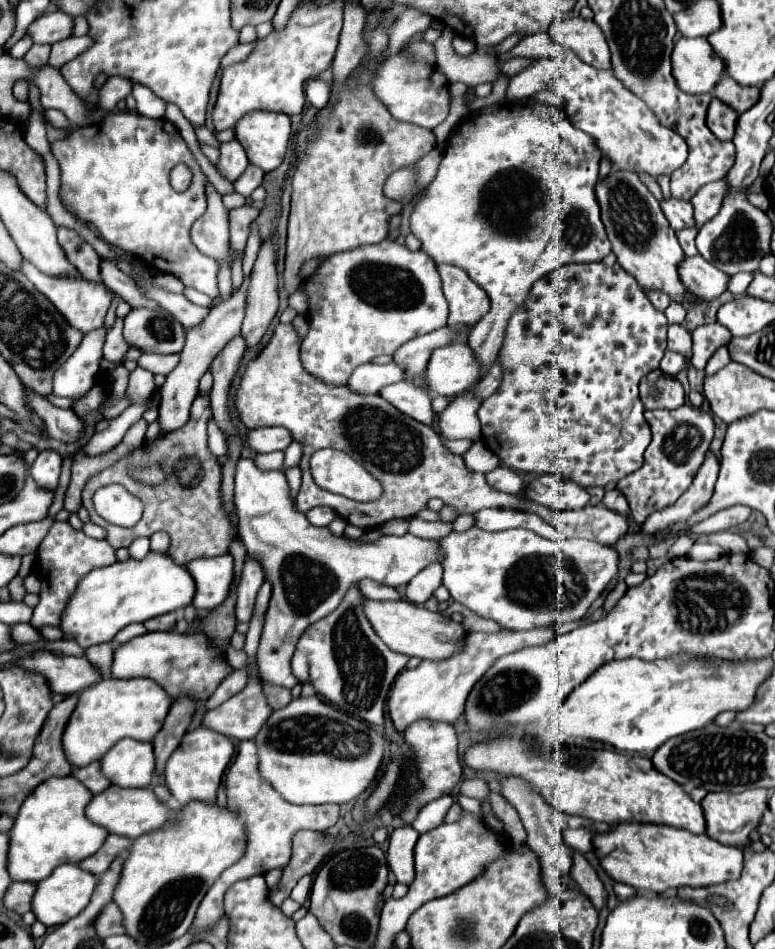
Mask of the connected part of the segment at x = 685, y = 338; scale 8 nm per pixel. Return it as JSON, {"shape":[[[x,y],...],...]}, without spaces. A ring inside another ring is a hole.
{"shape":[[[670,324],[668,326],[668,350],[682,354],[686,358],[684,370],[688,370],[692,366],[690,364],[690,358],[692,358],[692,334],[690,334],[690,330],[686,330],[682,324]]]}

